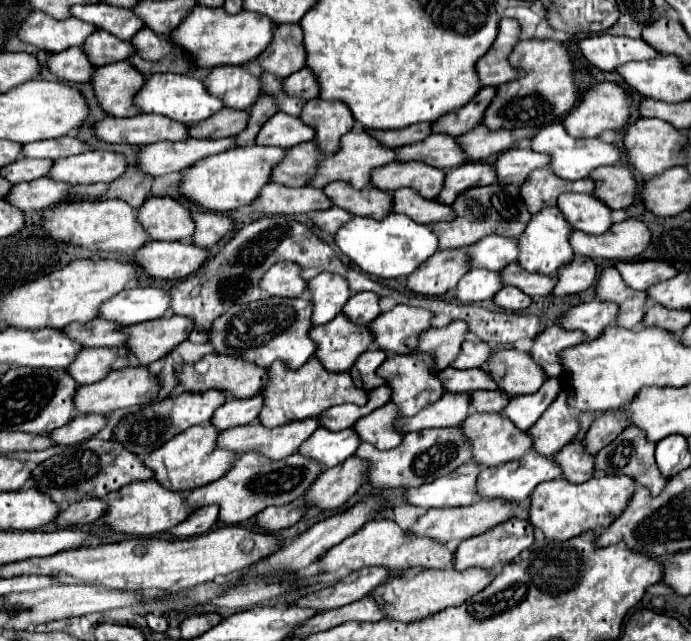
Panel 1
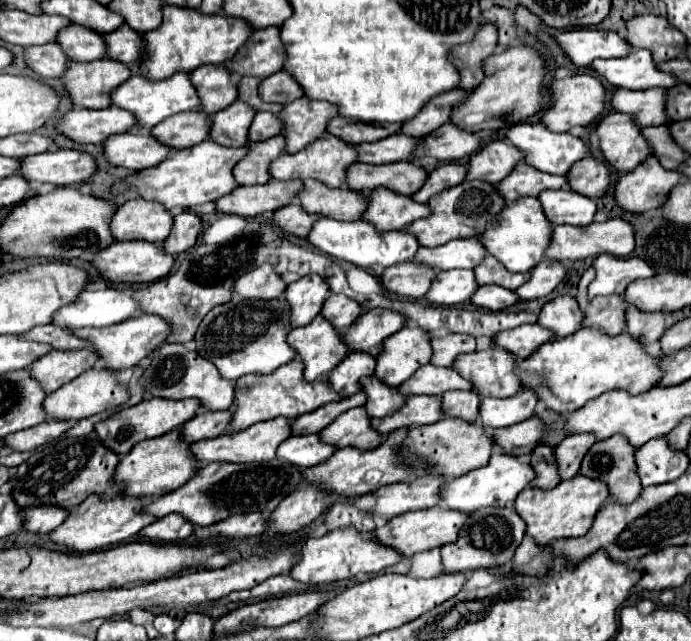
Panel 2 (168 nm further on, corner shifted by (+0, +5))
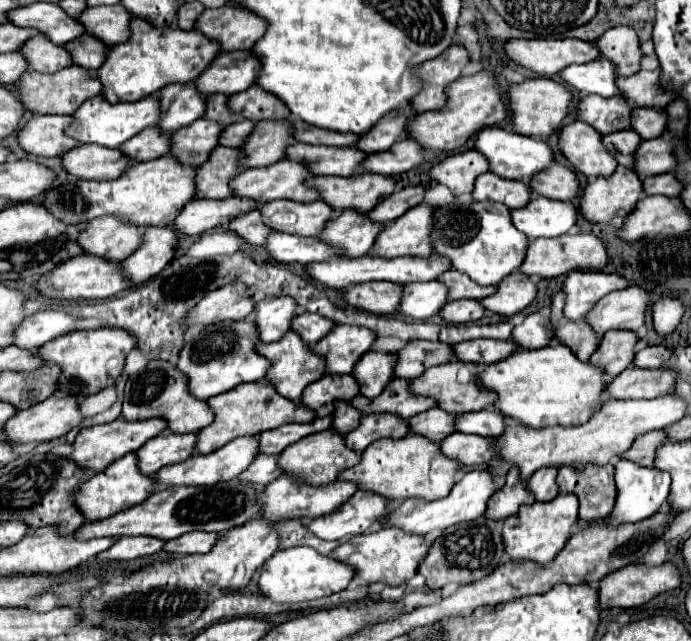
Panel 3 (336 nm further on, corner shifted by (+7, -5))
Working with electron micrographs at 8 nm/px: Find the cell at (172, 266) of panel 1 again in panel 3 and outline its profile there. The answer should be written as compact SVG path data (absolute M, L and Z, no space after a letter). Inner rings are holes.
M81 254L77 258L69 258L61 262L61 266L53 268L51 272L43 274L35 288L45 296L53 300L105 300L121 290L129 290L129 280L121 276L121 266L117 262L105 262L103 258L97 256L87 256Z

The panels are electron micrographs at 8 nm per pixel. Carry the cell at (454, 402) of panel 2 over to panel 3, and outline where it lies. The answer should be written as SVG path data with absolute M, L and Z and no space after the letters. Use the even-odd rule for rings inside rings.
M433 408L433 410L425 410L425 414L417 414L413 418L409 418L409 428L413 434L425 436L433 442L443 440L447 434L455 432L453 428L453 418L451 414L447 414L441 408Z

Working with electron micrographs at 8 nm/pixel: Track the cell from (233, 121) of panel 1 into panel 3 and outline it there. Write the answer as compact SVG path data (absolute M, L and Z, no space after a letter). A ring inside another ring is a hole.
M149 126L141 130L141 134L135 134L133 138L129 138L129 142L125 142L121 152L129 156L133 162L161 158L169 154L169 134L163 134L155 126Z

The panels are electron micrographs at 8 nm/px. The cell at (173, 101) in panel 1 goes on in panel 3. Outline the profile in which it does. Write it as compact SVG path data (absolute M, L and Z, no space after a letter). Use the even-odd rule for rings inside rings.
M93 96L79 106L79 110L73 114L73 120L75 122L71 122L67 132L77 142L99 144L99 146L105 146L105 148L119 148L123 142L133 138L133 134L141 132L147 126L155 126L159 122L159 100L157 100L157 96L147 96L139 102L109 104L101 96Z

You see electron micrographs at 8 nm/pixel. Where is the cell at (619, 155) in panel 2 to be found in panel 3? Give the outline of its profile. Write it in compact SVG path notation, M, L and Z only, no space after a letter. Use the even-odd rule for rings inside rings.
M581 120L561 128L559 148L571 166L585 176L611 176L617 168L617 160L601 142L601 134Z

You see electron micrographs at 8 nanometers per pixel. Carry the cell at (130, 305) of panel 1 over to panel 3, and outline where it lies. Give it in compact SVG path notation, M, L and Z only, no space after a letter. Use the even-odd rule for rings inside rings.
M57 310L37 312L33 316L27 316L25 322L21 322L21 326L13 332L13 344L33 350L75 328L77 328L77 318L67 312L57 312Z

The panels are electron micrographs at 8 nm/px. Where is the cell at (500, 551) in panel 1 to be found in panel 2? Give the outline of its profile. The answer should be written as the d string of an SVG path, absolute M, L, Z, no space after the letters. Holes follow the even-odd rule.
M480 508L472 512L466 526L458 534L458 540L442 548L444 572L468 572L476 568L492 568L508 564L524 538L524 530L526 530L524 520L518 516L516 510Z

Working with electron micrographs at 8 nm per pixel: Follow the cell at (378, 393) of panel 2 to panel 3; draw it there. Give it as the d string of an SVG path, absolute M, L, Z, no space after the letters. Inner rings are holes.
M337 402L335 406L335 412L333 412L333 426L331 430L339 432L339 434L347 434L349 430L357 428L359 424L359 418L361 418L361 412L351 408L347 402Z

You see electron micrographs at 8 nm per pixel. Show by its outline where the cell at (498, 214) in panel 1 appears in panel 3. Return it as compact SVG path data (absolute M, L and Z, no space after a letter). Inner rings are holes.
M419 204L405 212L401 218L393 220L393 224L383 226L379 232L373 254L381 258L397 258L397 256L421 256L427 258L433 248L429 242L433 206Z

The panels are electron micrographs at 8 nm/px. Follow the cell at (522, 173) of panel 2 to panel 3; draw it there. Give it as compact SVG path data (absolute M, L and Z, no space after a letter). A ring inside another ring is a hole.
M485 172L477 178L473 188L473 200L501 202L509 208L525 206L531 200L531 190L525 182L505 180L493 172Z

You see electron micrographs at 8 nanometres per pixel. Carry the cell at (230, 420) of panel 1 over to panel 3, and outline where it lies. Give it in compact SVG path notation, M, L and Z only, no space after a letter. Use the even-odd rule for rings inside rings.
M161 432L151 438L141 450L137 450L137 468L147 476L155 474L163 466L177 464L195 452L195 434L169 434Z

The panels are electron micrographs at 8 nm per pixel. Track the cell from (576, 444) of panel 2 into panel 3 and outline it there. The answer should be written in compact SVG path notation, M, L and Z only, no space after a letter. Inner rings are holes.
M549 468L549 470L537 470L537 474L529 478L527 486L529 492L535 494L535 502L549 502L559 494L555 476L557 476L557 468Z

